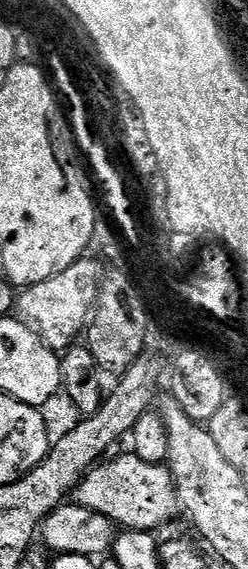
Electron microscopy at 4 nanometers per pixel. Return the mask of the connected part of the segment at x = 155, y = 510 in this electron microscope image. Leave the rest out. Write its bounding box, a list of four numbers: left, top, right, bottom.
[72,455,180,531]

